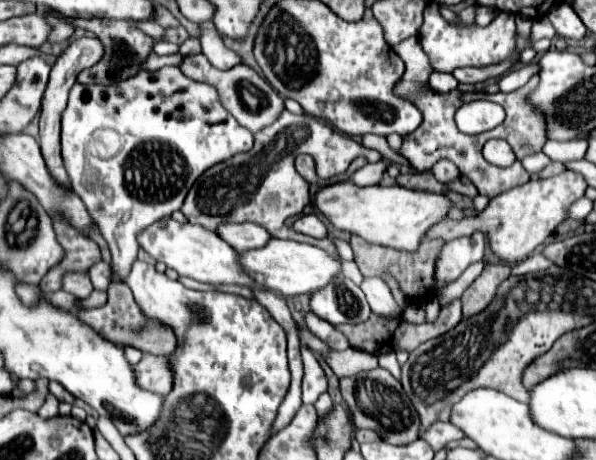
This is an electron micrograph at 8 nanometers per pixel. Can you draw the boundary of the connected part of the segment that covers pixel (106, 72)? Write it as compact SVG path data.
M71 18L71 24L93 32L101 40L101 44L105 48L103 58L95 66L91 66L89 70L83 70L77 76L77 82L81 82L81 84L103 84L103 86L111 86L111 84L129 80L129 78L133 78L143 68L143 62L153 52L153 38L147 36L145 32L141 32L131 22L113 22L113 20L107 20L107 18L93 18L93 20Z

